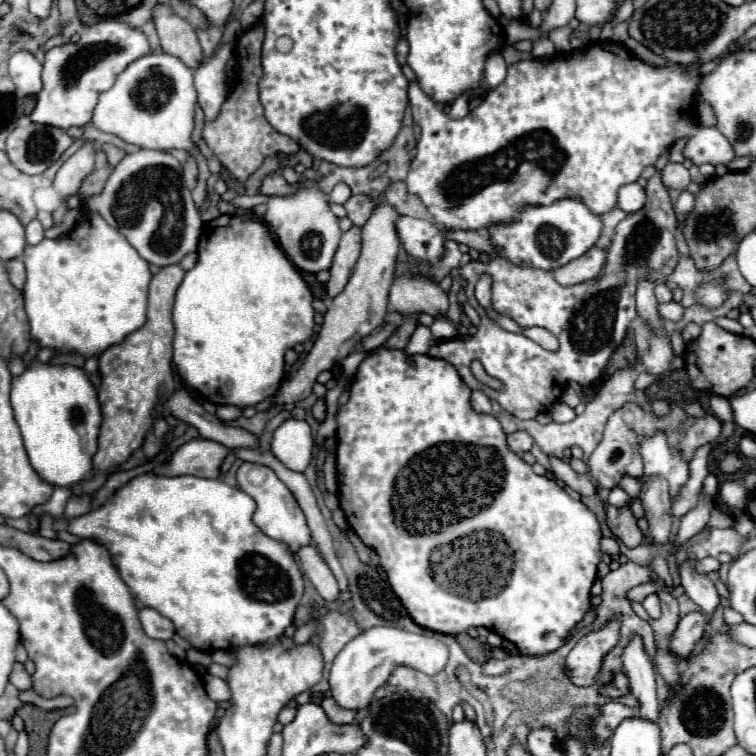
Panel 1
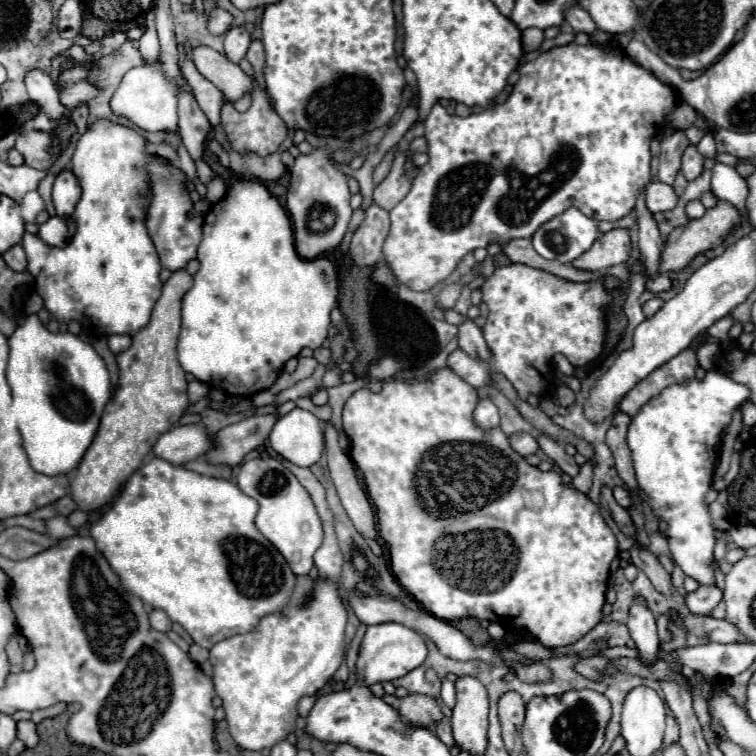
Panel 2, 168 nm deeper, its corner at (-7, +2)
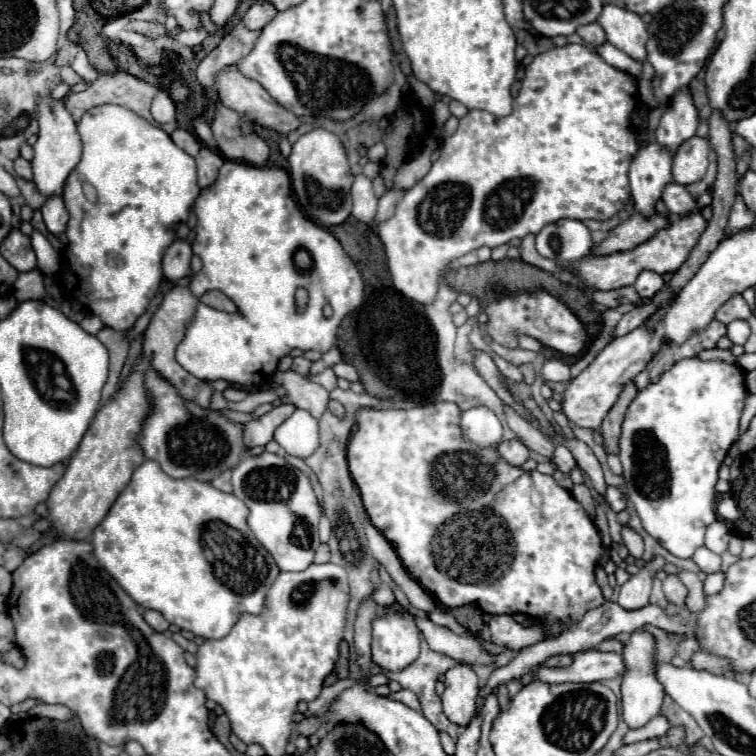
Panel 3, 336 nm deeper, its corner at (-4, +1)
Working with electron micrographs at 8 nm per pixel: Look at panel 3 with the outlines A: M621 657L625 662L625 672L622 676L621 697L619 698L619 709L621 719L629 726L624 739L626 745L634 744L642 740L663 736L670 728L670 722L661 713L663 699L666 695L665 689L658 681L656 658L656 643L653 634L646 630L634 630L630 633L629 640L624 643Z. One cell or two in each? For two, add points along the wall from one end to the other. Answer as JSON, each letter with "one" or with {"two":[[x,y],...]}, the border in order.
{"A":{"two":[[660,713],[651,717],[639,728],[630,729]]}}

